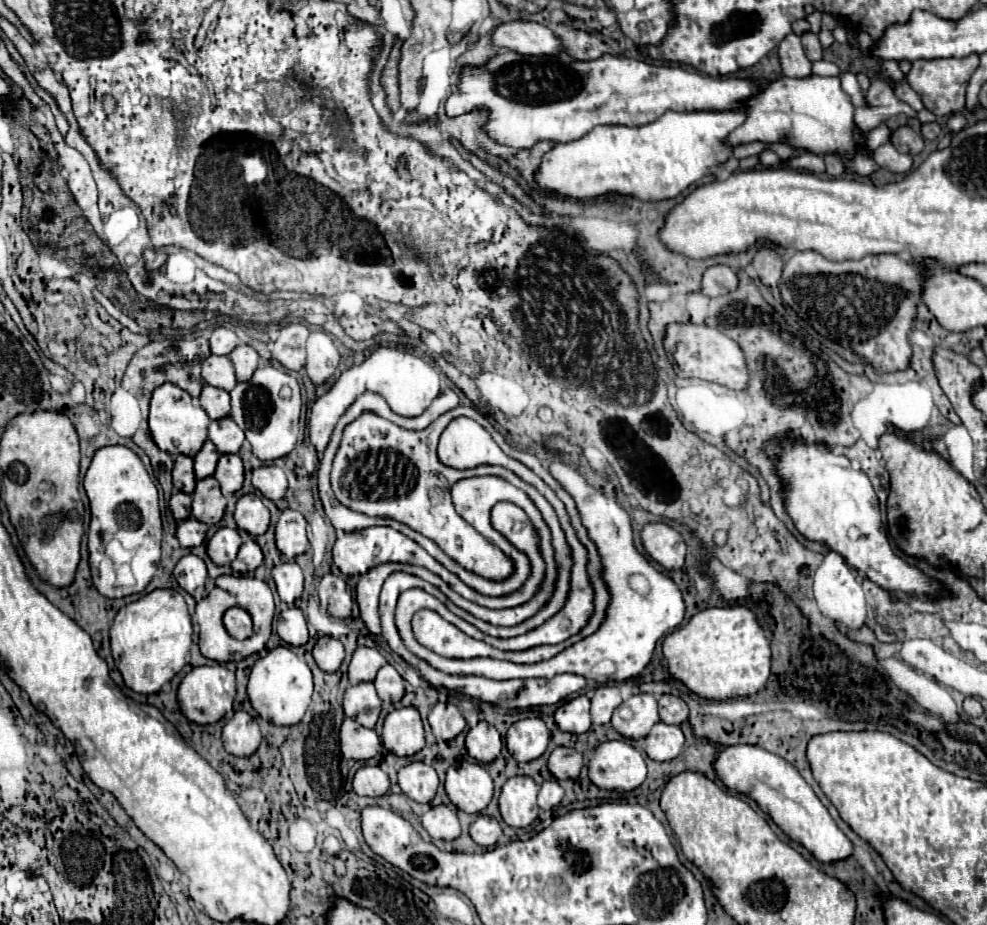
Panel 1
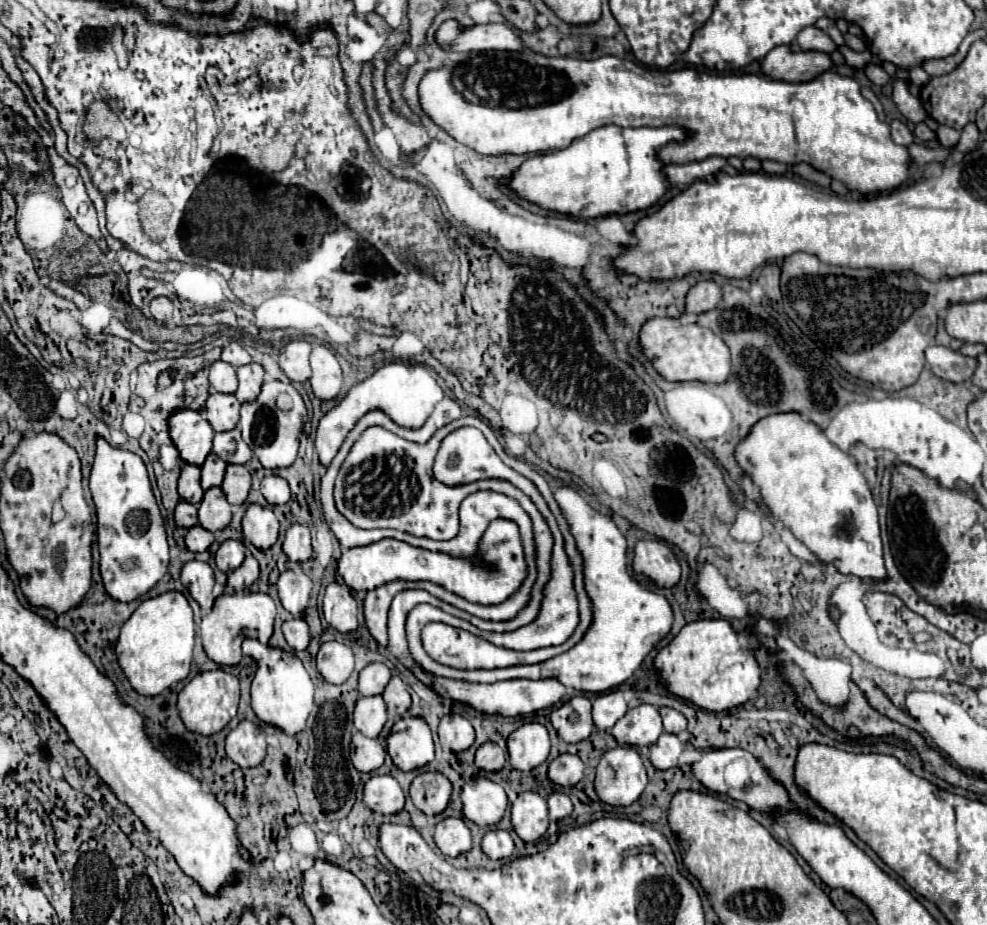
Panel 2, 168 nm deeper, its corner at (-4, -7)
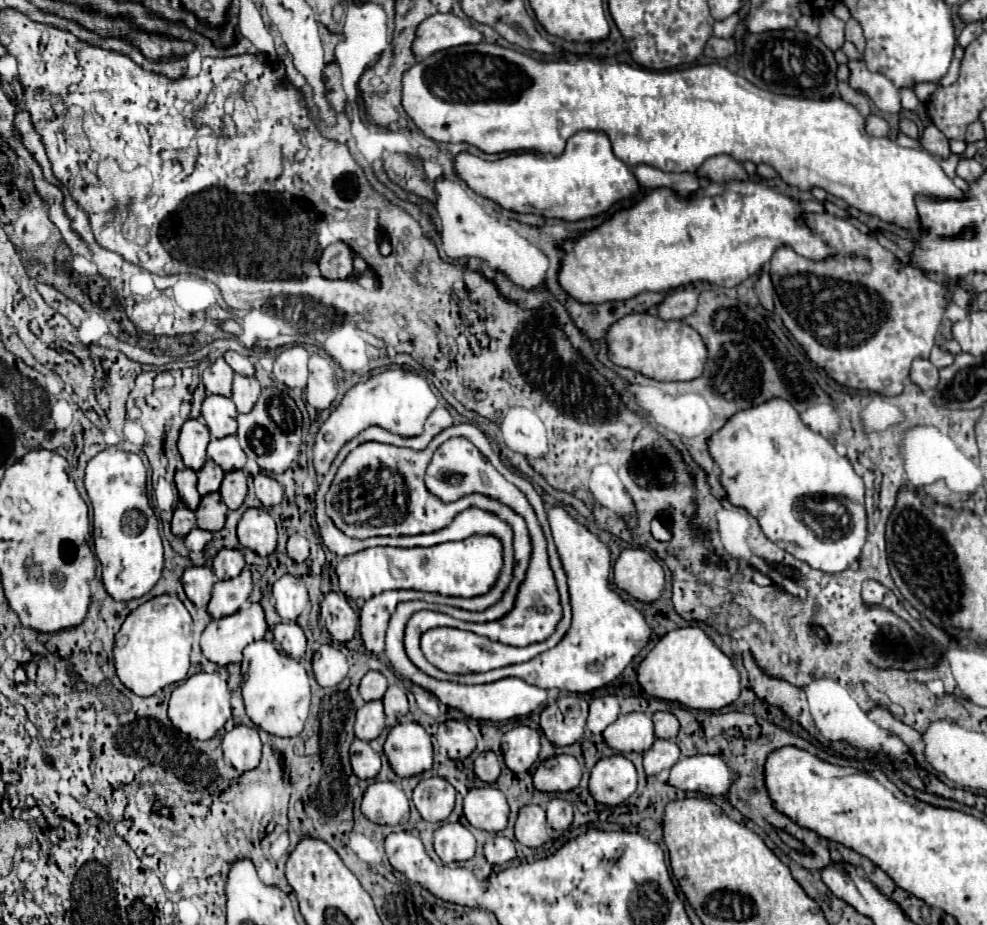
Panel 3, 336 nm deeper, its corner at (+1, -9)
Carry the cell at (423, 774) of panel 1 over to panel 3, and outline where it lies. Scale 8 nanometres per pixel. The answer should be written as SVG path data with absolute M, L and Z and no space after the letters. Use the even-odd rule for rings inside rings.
M444 778L420 780L412 796L420 816L428 822L444 822L454 810L454 800L456 790Z

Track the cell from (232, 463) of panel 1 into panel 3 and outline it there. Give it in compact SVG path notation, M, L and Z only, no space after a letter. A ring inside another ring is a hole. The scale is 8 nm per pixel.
M234 470L234 472L228 472L224 476L222 486L220 486L220 496L230 510L236 510L236 508L242 506L246 492L248 492L246 474L242 470Z

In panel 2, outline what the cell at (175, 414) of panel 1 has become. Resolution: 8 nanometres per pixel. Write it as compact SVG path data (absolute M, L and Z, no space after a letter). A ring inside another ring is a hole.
M177 410L167 420L169 438L179 450L181 460L201 466L211 452L215 430L199 410Z

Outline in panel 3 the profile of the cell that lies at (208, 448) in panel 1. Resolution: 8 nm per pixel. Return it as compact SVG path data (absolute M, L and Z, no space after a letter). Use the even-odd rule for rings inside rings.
M208 460L204 464L204 468L198 470L198 490L200 490L200 494L206 496L210 492L218 492L222 478L224 478L224 470L214 460Z

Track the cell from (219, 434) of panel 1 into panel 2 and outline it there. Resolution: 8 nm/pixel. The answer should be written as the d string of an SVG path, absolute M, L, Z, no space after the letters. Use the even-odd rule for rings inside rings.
M239 428L217 432L213 438L213 452L227 464L245 464L253 456L251 448L243 442Z

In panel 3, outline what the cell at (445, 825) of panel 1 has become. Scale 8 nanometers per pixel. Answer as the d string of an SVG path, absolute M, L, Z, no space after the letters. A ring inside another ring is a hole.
M446 822L434 832L434 850L442 862L464 862L474 856L476 840L460 822Z

